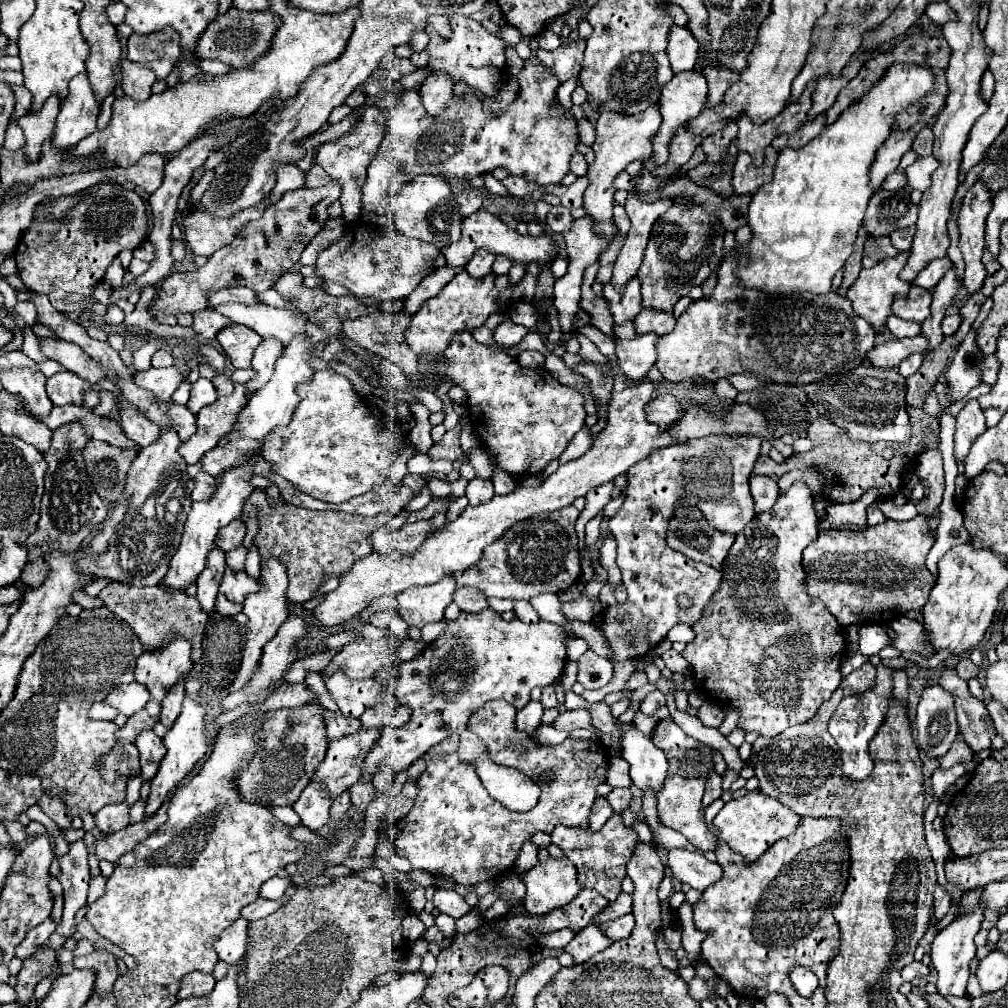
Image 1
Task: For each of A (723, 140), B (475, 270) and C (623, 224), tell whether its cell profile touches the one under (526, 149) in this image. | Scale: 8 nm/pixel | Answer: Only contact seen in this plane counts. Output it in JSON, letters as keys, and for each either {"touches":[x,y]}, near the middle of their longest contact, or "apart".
{"A":"apart","B":"apart","C":"apart"}

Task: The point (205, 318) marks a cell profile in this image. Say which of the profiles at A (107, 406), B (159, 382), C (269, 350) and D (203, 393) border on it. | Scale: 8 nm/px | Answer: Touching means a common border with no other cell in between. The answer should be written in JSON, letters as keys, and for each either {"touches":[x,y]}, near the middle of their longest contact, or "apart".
{"A":"apart","B":"apart","C":"apart","D":"apart"}

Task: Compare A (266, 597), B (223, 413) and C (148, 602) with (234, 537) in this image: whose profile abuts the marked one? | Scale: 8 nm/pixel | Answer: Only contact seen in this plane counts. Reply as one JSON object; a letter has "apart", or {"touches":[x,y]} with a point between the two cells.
{"A":"apart","B":"apart","C":"apart"}

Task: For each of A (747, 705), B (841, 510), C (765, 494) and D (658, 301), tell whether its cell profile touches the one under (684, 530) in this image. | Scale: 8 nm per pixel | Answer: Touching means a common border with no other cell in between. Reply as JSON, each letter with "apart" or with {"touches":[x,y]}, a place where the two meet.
{"A":{"touches":[727,554]},"B":"apart","C":"apart","D":"apart"}

